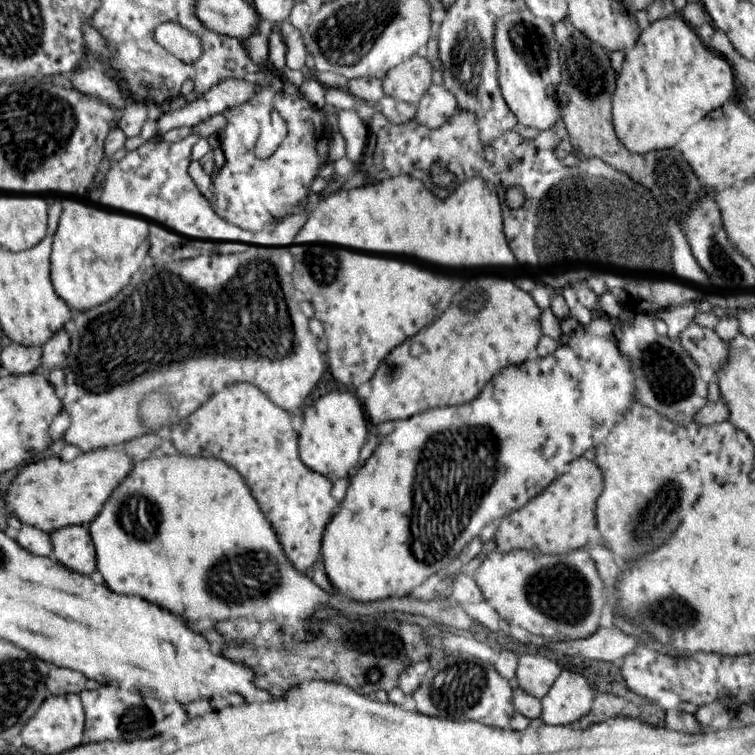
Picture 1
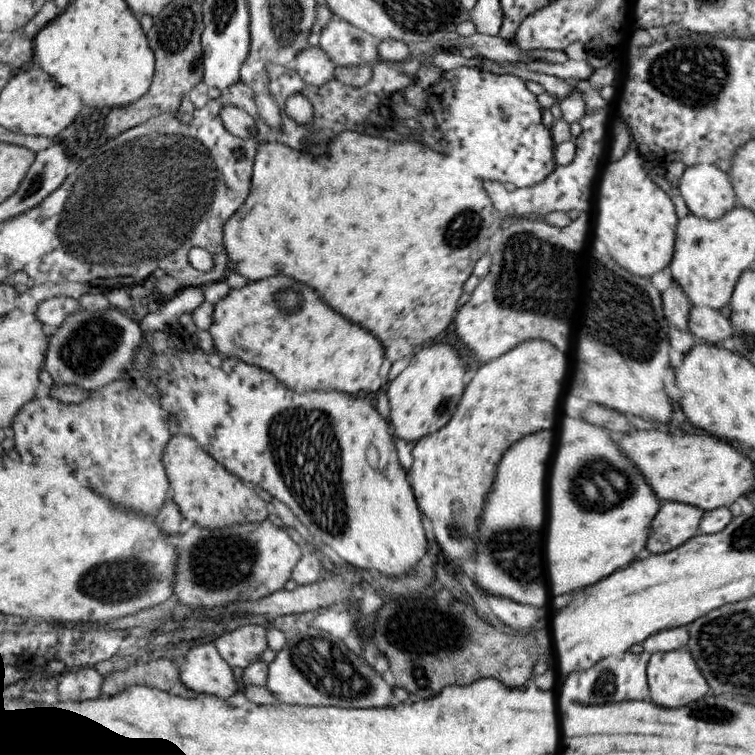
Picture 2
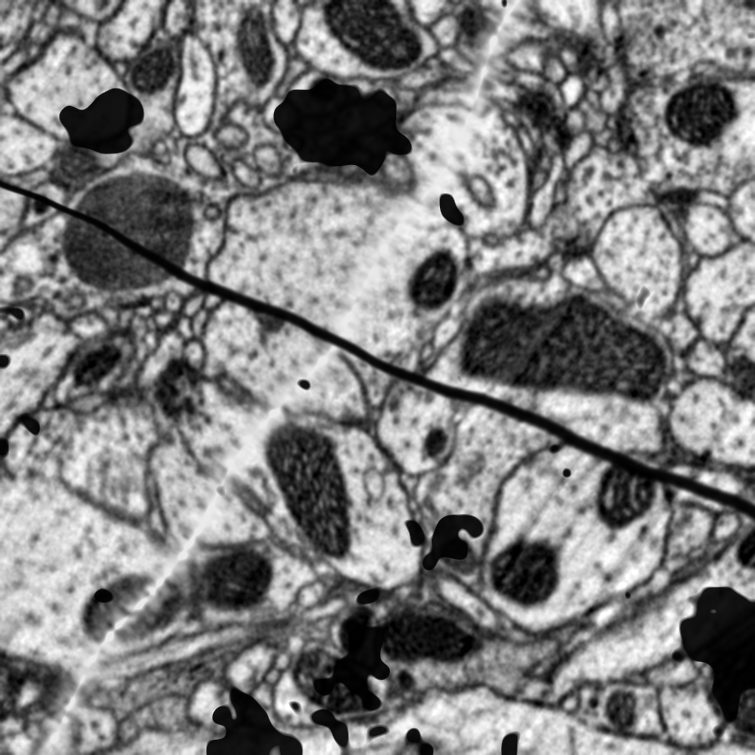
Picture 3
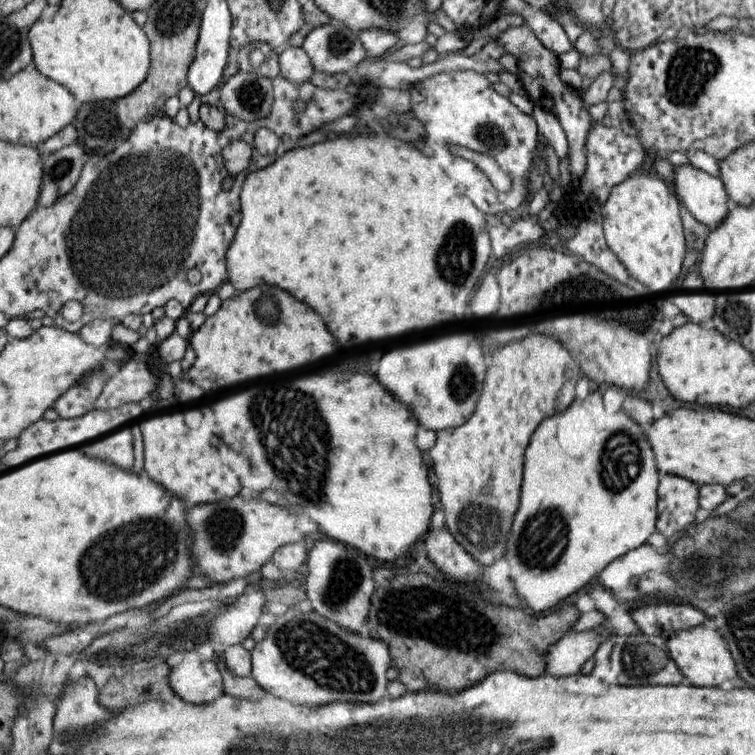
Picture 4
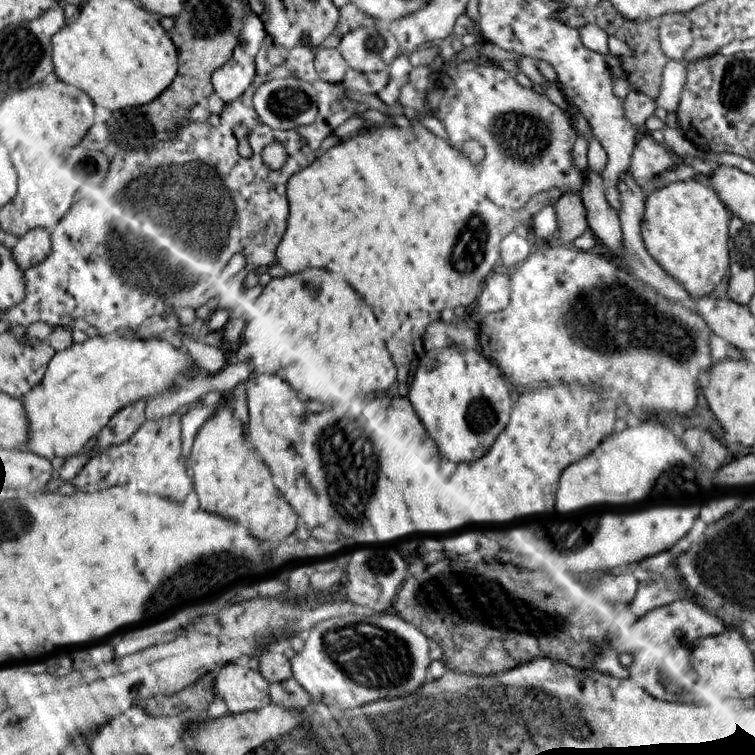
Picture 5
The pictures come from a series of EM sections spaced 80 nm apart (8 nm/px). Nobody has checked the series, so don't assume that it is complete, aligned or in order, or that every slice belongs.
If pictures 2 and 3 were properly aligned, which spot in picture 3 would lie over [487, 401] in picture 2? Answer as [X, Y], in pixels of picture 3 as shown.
[472, 442]

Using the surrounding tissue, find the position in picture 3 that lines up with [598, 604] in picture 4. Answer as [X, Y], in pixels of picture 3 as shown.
[592, 642]

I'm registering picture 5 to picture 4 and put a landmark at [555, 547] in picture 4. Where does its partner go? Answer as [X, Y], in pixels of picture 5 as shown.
[579, 535]

